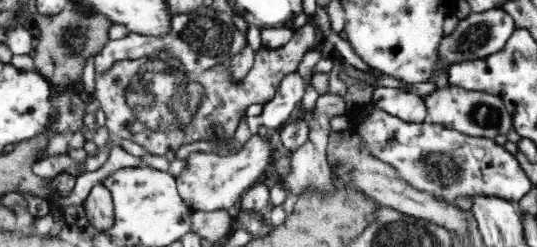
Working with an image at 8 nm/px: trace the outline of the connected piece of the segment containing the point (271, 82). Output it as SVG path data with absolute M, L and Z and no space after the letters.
M290 19L284 23L283 27L294 31L291 39L278 49L262 46L254 55L250 71L240 79L233 77L231 57L206 69L197 65L188 76L182 71L181 59L174 57L173 52L165 50L158 52L154 57L142 56L132 60L118 61L107 74L95 80L96 99L100 101L101 109L106 114L105 127L114 138L145 146L154 156L165 156L168 151L176 152L183 145L202 140L213 143L230 142L235 136L240 121L247 116L248 109L256 103L264 103L271 99L282 77L288 71L297 69L304 54L313 49L320 38L317 27L310 21L302 27L296 27L294 19Z

